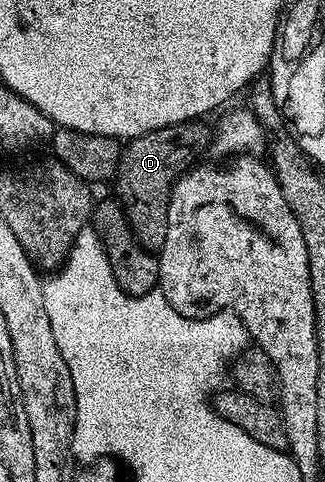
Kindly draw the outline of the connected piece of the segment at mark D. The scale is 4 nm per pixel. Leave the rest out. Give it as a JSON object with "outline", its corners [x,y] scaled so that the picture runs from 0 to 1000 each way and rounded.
{"outline":[[[640,251],[554,253],[511,270],[468,270],[406,288],[372,313],[354,363],[354,411],[385,434],[409,488],[443,519],[492,523],[502,498],[514,498],[523,392],[572,351],[569,336],[591,338],[591,328],[637,311],[655,293],[658,272],[631,253]]]}

